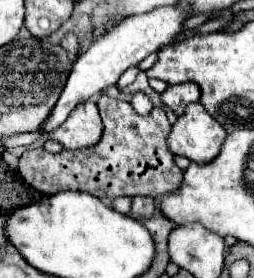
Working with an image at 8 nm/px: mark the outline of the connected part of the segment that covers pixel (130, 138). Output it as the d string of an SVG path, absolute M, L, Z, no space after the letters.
M101 95L95 99L99 107L105 131L97 147L61 153L49 153L43 147L29 149L19 157L19 173L21 177L37 191L45 195L53 195L63 189L87 191L99 199L115 199L115 197L135 197L149 195L157 197L163 193L173 193L179 189L183 181L183 171L175 165L173 153L167 147L167 137L171 133L171 123L163 109L155 107L149 115L141 117L133 111L131 103Z

